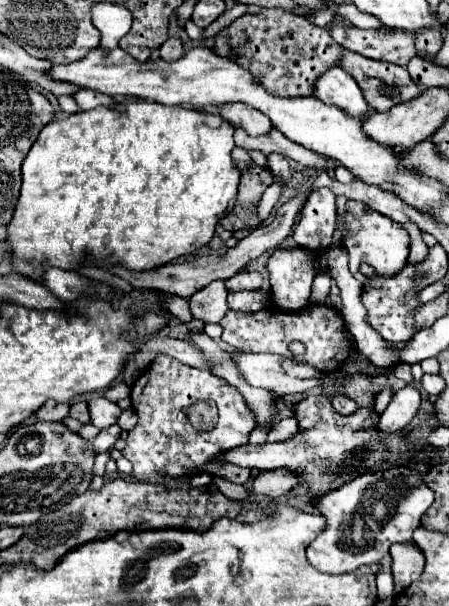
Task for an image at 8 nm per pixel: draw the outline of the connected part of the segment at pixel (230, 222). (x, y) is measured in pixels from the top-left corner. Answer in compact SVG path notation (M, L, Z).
M237 163L241 169L239 195L233 211L221 219L221 227L227 231L239 231L247 227L257 227L257 203L263 191L273 183L273 173L267 167L259 167L255 163Z

